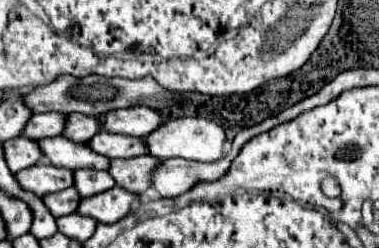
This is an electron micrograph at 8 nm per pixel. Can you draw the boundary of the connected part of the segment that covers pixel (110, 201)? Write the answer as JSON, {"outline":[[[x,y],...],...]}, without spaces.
{"outline":[[[112,187],[96,197],[82,199],[78,205],[78,215],[92,217],[100,223],[116,223],[130,213],[134,195],[120,187]]]}

